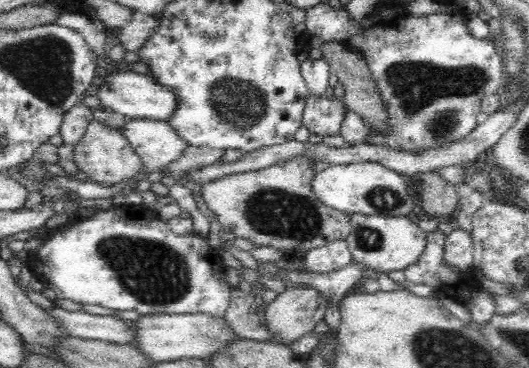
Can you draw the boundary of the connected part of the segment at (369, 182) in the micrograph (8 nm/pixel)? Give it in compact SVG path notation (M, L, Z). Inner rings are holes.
M380 163L332 165L317 173L311 185L318 200L346 215L404 216L404 213L414 207L412 197L406 193L406 183L398 177L398 172L394 173L392 169L384 168Z

